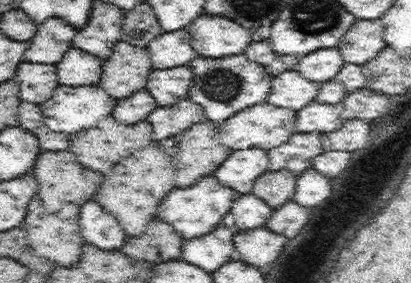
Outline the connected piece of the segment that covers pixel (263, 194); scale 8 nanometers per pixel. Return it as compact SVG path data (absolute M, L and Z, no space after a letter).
M289 170L267 171L255 181L253 194L276 210L293 199L297 179Z

